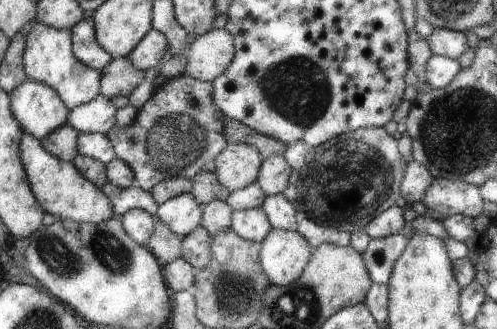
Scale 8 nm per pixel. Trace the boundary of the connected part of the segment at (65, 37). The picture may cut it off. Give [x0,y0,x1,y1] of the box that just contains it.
[25,19,102,110]

